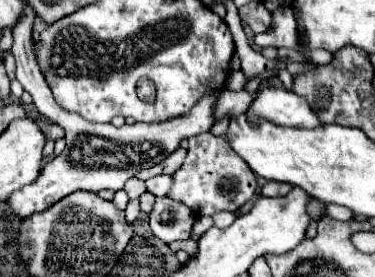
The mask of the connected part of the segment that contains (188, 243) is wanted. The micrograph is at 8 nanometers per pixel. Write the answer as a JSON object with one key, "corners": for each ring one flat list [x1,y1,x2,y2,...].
{"corners":[[192,239,184,240,184,241,175,241,169,244,169,247,173,253,176,253,179,250,186,251,190,257,196,255,197,253,197,242]]}

